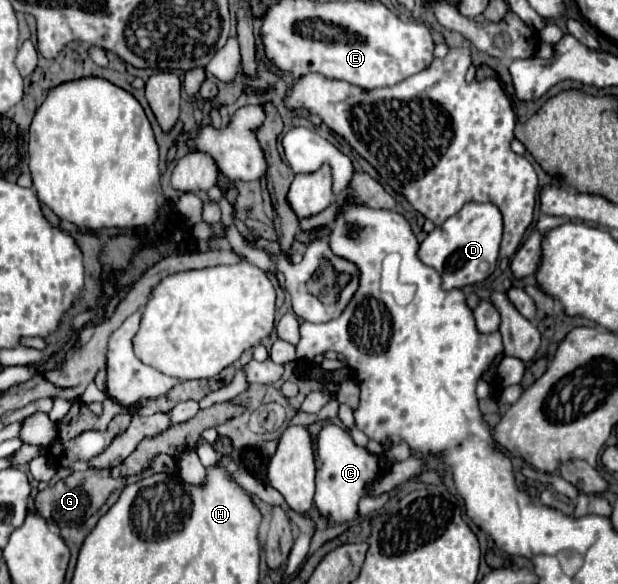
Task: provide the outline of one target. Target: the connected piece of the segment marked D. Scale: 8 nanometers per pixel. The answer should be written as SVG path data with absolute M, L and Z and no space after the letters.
M466 203L456 215L436 227L420 243L418 257L424 265L436 269L442 277L444 289L460 289L480 283L494 273L498 261L498 249L502 239L502 215L492 203Z

